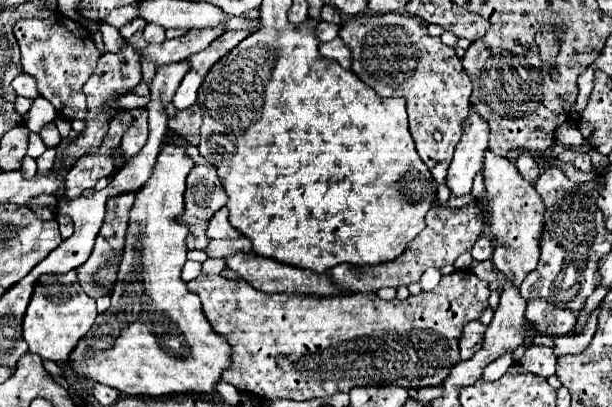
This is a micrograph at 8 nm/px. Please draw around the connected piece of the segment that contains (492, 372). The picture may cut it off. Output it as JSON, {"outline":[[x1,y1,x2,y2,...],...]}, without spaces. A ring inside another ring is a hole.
{"outline":[[502,354,502,358,490,362,490,366,486,366,482,378,484,380,498,380,500,376,504,376,504,372,514,364,514,354]]}

